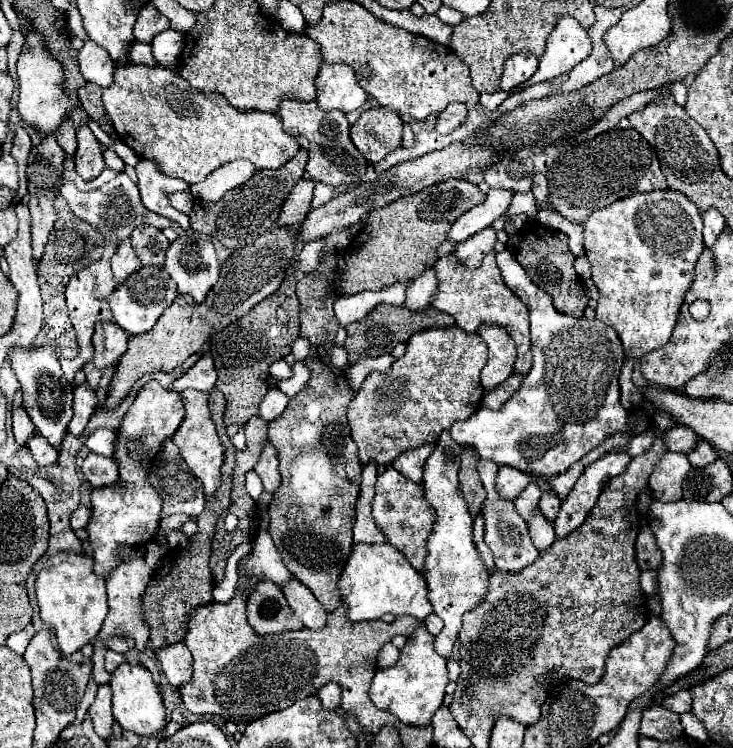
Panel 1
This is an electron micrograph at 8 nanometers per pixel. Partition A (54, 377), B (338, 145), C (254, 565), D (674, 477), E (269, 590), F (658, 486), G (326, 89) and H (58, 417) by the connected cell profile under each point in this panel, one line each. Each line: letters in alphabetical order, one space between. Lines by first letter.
A H
B
C
D F
E
G

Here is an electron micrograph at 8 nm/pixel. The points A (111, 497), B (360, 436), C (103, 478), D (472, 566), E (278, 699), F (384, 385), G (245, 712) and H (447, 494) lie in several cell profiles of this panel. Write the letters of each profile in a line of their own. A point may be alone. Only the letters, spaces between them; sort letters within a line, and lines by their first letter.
A
B F
C
D H
E G

